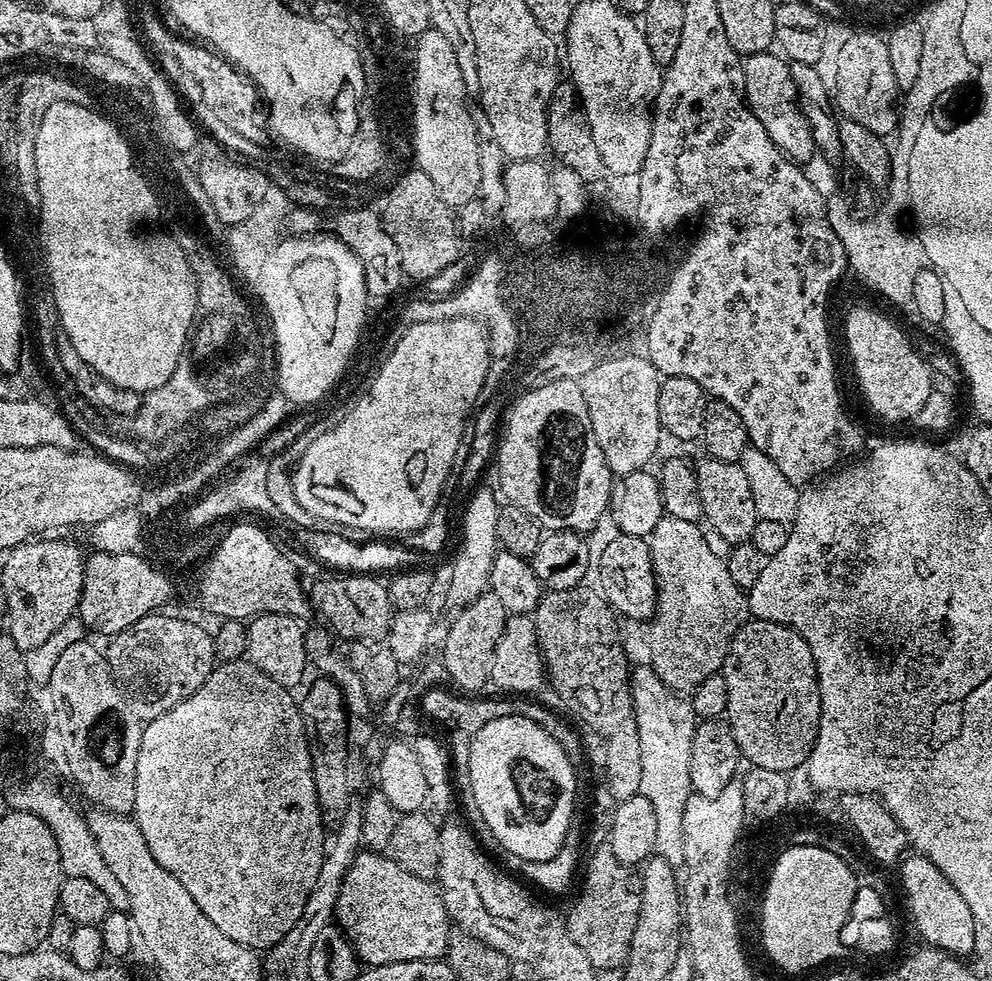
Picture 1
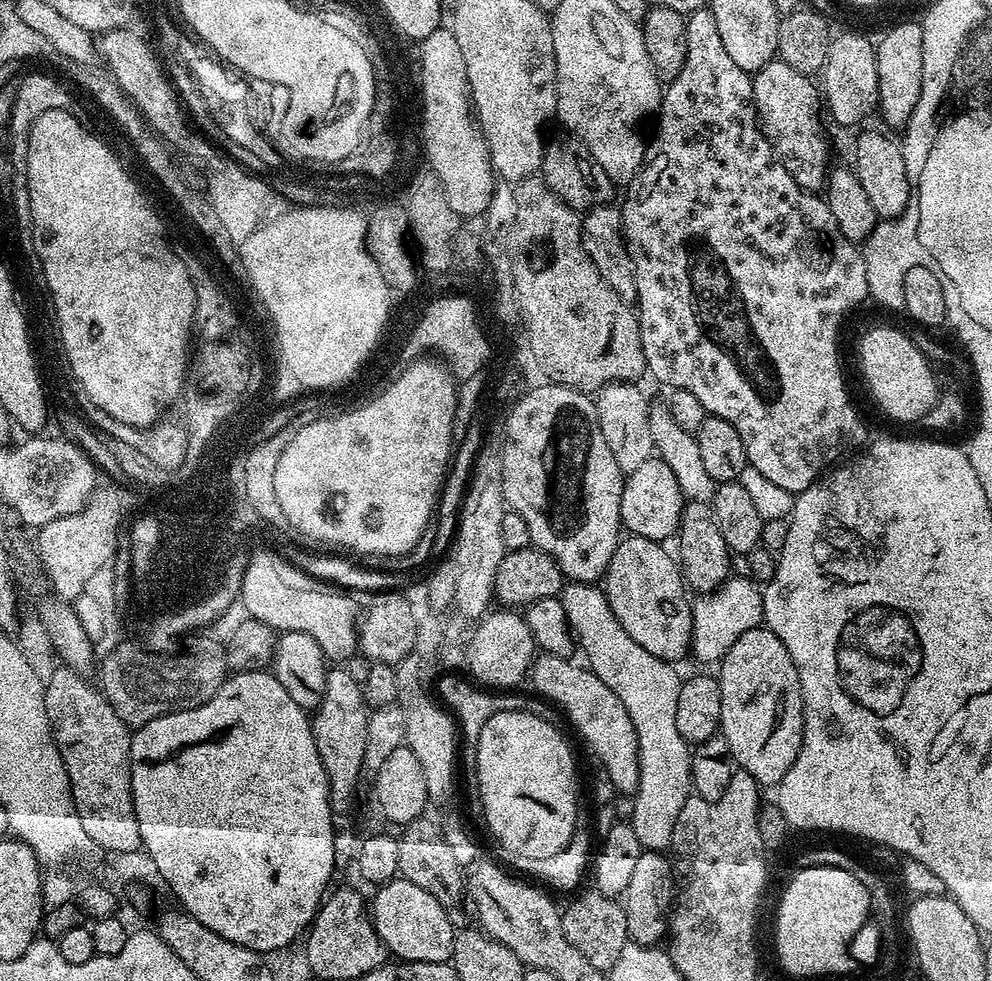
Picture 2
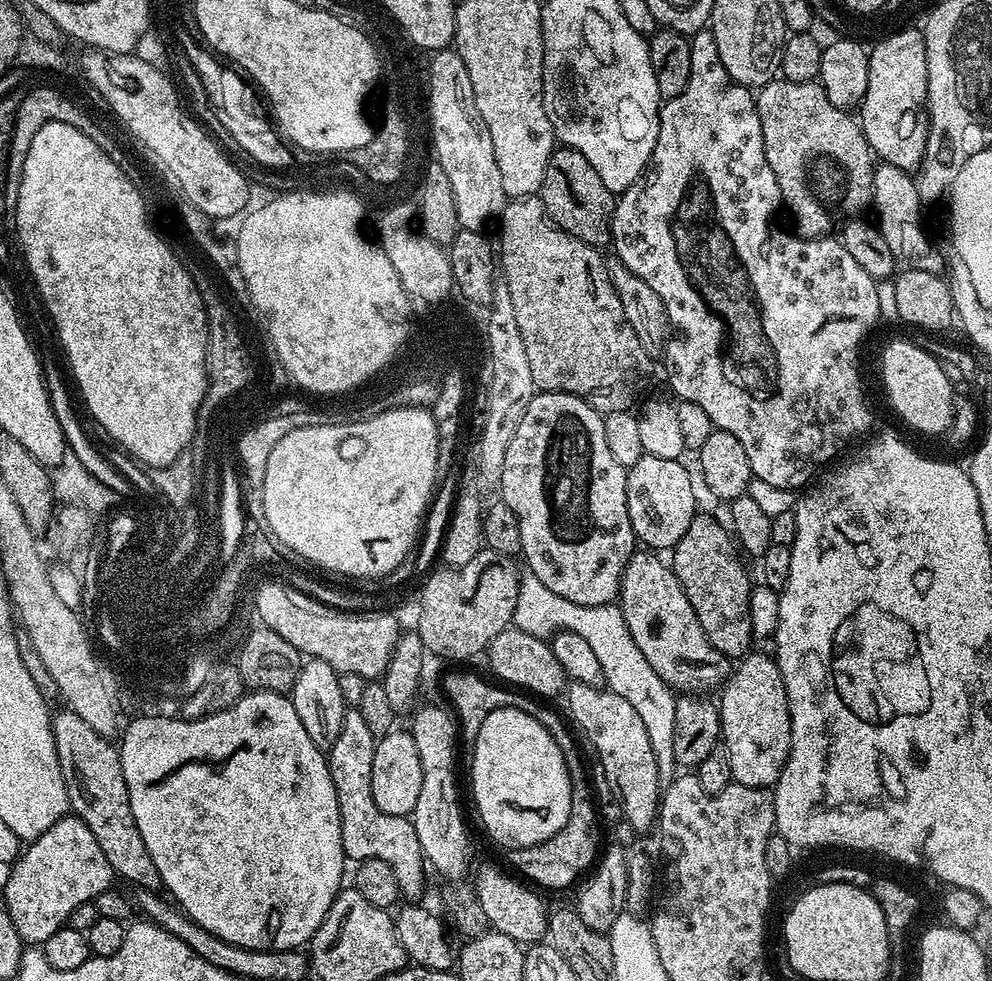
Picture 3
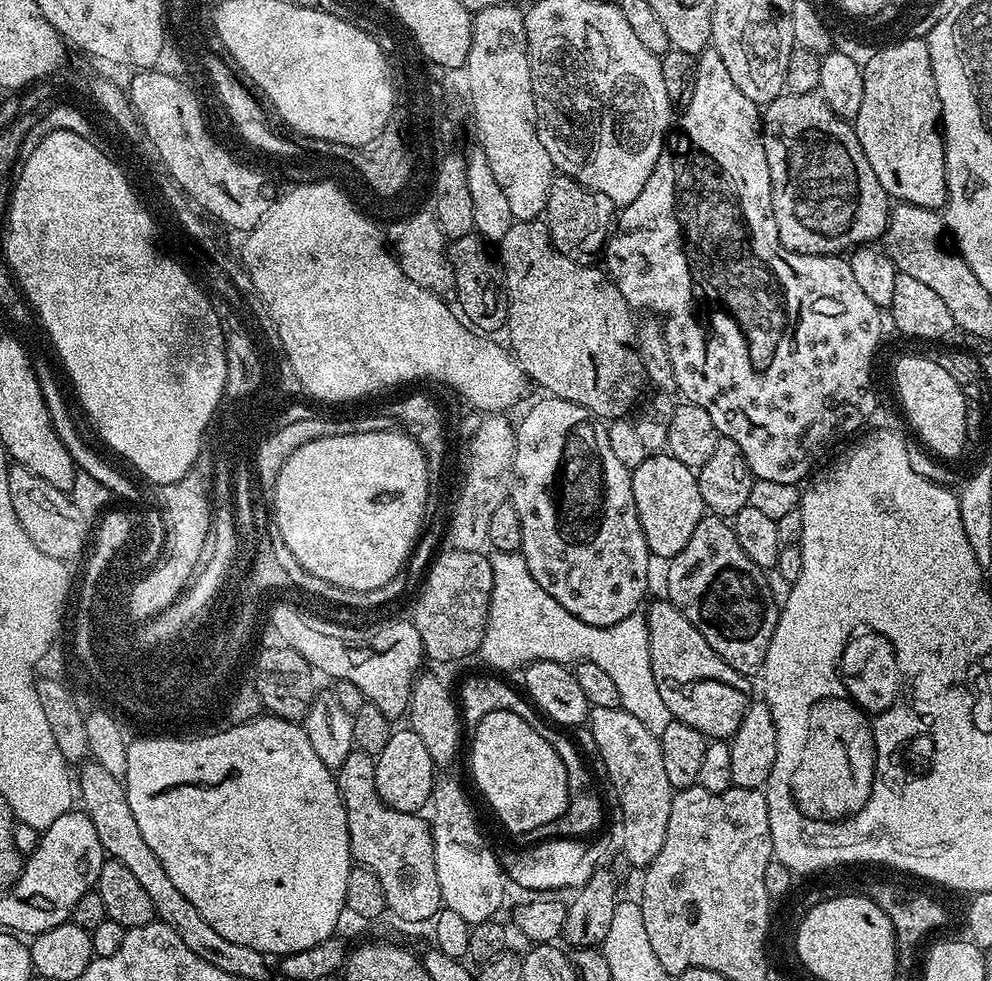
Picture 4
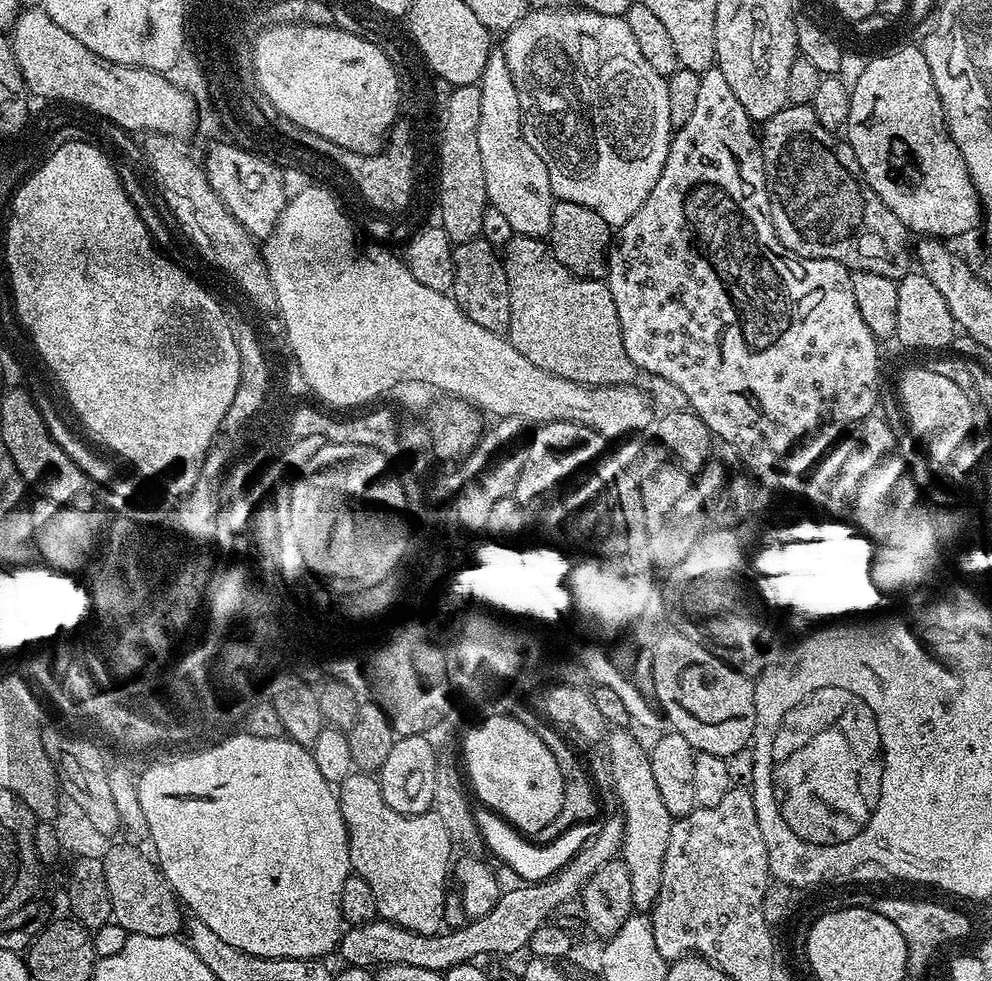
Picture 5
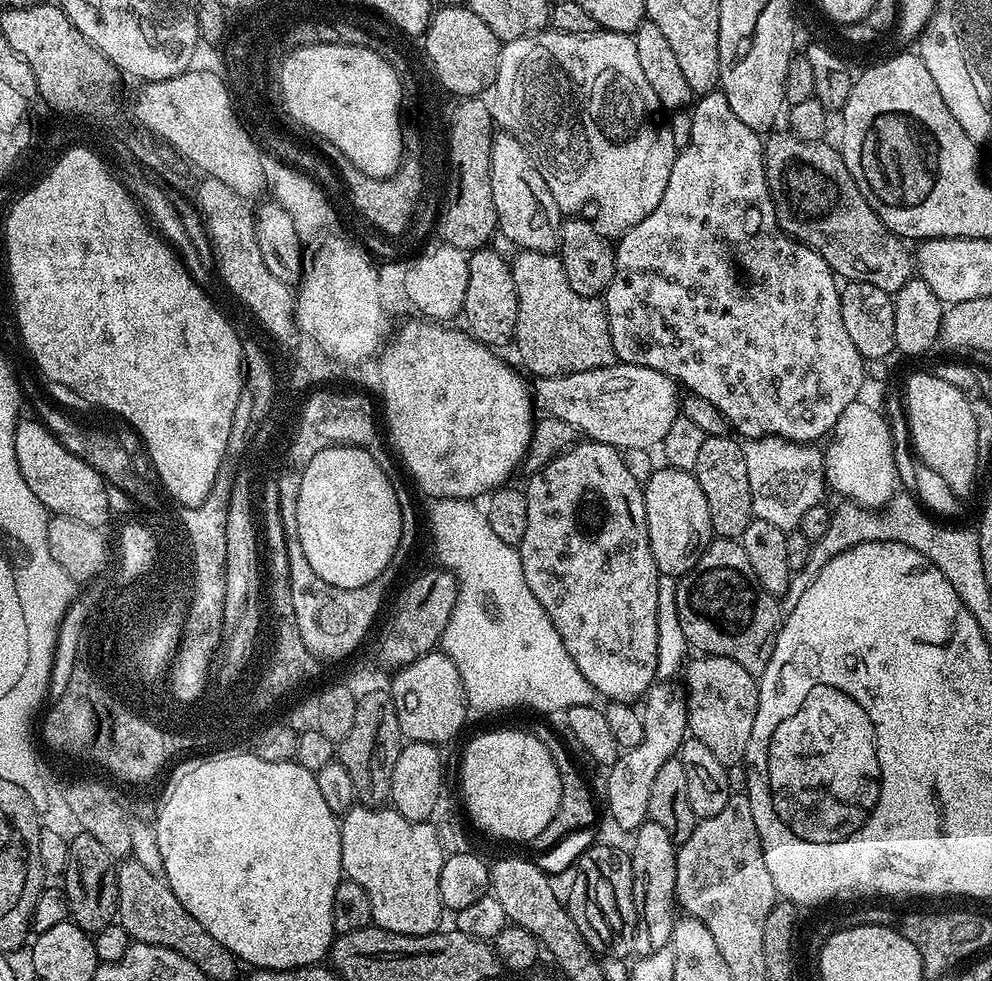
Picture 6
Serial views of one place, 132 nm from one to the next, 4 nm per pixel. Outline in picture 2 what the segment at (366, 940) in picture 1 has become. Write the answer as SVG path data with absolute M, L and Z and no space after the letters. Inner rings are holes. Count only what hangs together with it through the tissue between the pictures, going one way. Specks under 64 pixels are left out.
M397 878L389 880L388 883L379 885L375 889L376 897L370 900L370 915L372 924L376 928L378 938L388 949L393 957L404 962L417 960L418 962L434 962L435 964L446 964L452 958L452 944L456 941L456 932L438 898L426 894L422 886L414 886L414 882Z

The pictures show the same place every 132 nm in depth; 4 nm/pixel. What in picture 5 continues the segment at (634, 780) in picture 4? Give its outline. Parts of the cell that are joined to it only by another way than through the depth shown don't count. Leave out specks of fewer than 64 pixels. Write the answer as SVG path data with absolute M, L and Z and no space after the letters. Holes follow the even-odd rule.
M612 730L606 737L608 764L612 767L612 780L616 783L616 796L624 803L624 845L622 862L630 874L632 907L637 913L651 913L662 886L662 866L666 858L666 846L670 846L670 830L674 817L658 794L654 783L652 757L647 747L643 748L628 730Z

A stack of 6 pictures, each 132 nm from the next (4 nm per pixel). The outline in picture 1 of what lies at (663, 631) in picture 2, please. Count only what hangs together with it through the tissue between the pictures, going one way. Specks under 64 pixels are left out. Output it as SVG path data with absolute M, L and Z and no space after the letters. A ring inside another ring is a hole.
M616 534L613 537L613 540L598 552L599 591L613 612L621 617L651 621L656 615L656 571L652 565L652 545L643 536Z

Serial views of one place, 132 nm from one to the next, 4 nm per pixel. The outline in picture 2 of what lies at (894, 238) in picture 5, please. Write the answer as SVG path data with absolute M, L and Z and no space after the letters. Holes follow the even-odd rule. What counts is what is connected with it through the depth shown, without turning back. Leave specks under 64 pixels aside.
M777 58L762 66L762 70L752 76L752 102L756 105L760 129L772 143L776 159L782 162L782 166L786 166L794 182L809 190L823 189L828 179L830 163L828 164L828 140L820 125L822 92L817 81Z

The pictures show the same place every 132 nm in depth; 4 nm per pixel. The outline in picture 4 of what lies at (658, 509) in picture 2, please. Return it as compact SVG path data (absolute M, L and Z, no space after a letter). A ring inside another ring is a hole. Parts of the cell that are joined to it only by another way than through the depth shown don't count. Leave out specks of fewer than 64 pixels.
M649 454L642 466L631 469L631 473L634 506L642 522L646 546L653 557L661 556L661 561L667 562L678 555L686 542L690 542L694 526L698 526L698 522L706 514L702 494L698 490L696 472L682 466L682 462L678 462L678 458L673 456Z

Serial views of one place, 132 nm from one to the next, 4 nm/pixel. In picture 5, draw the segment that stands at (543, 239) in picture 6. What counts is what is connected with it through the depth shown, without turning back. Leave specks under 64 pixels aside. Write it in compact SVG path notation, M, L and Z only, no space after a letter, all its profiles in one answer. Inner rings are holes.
M494 50L478 81L482 94L482 114L478 118L478 150L482 150L482 174L486 174L486 194L491 207L509 220L518 236L547 237L552 229L554 197L546 162L538 158L534 146L526 142L520 122L518 90L510 78L503 51Z

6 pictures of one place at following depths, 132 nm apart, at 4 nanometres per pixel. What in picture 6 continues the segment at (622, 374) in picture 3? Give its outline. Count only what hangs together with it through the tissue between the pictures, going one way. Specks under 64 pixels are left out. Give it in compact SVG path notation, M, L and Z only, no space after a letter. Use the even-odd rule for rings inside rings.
M520 250L510 263L514 290L518 290L514 348L520 351L520 360L533 372L533 377L565 376L617 363L603 299L575 292L566 282L559 255Z

